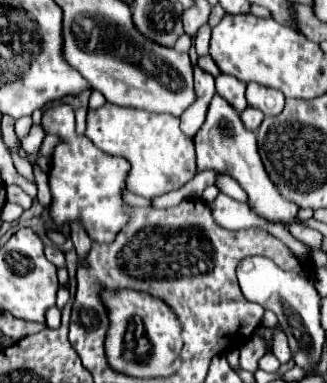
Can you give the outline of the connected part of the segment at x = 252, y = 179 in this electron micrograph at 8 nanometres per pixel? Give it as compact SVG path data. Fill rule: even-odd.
M214 95L210 107L208 107L208 115L206 121L202 125L202 129L198 131L198 135L194 137L194 145L196 145L196 161L198 165L202 165L200 169L214 169L218 173L230 175L232 179L236 179L240 183L240 187L248 193L248 207L264 217L270 223L280 223L282 227L288 227L290 223L294 223L296 215L298 215L298 205L292 201L286 201L276 185L272 183L260 153L258 153L258 145L256 145L256 133L248 131L242 125L242 119L238 115L238 111L228 105L226 99L222 99L220 95Z

